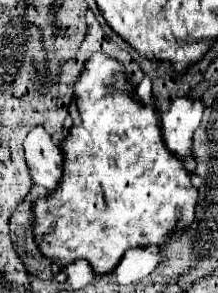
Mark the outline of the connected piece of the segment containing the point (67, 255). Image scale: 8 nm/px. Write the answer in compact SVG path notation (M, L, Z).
M94 53L92 59L86 61L74 87L70 115L74 123L62 141L62 179L54 193L34 201L32 235L42 255L60 267L86 259L94 273L110 273L128 249L162 245L172 231L188 227L194 219L198 191L190 183L184 161L166 149L158 129L158 111L154 105L142 105L134 99L134 89L116 59Z

